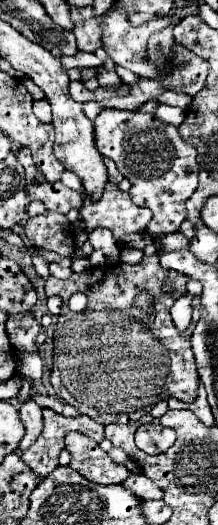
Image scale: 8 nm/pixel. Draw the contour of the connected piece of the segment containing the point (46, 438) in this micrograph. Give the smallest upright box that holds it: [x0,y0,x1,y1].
[22,410,104,478]

